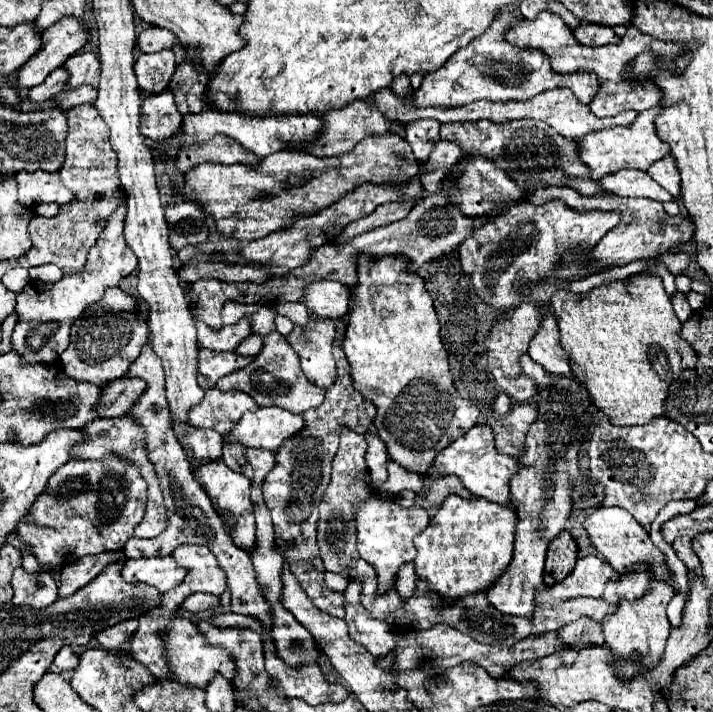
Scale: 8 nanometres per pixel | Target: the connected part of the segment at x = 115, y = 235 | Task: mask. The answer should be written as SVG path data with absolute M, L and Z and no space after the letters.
M124 205L112 213L104 231L100 233L96 245L88 253L88 263L80 275L66 275L58 283L28 283L16 295L16 311L20 321L12 333L12 349L26 361L26 363L48 363L52 365L54 359L68 347L70 341L70 327L82 315L82 311L100 301L100 297L110 287L118 287L120 279L130 275L138 267L136 255L128 247L124 239Z

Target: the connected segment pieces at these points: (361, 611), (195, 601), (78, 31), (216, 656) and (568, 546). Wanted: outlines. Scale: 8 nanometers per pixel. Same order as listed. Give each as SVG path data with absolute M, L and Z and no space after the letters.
M350 581L344 591L344 621L348 625L352 641L366 647L374 657L388 655L394 649L394 629L384 625L384 621L376 621L360 603L360 581Z
M192 593L190 597L184 599L184 603L180 605L180 609L196 615L196 613L204 613L206 609L216 607L216 605L218 605L218 597L216 597L216 595L208 595L208 593Z
M64 19L40 33L40 51L30 57L16 73L16 87L30 89L40 85L54 69L62 67L62 63L80 51L88 41L86 25L80 25L76 19Z
M172 617L166 631L160 633L160 639L164 645L166 665L176 683L194 689L206 689L216 677L216 673L224 675L226 679L232 679L232 661L228 661L228 653L224 653L224 649L212 649L210 645L206 645L206 641L198 633L198 627L190 619Z
M562 531L552 541L552 545L548 547L548 553L546 553L546 571L544 571L546 585L562 581L574 569L576 559L578 559L576 539L568 531Z

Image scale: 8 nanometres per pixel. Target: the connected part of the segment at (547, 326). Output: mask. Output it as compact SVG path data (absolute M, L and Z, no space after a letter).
M548 309L548 313L546 311L542 313L540 327L538 327L536 335L530 341L528 355L554 375L574 377L574 373L568 365L568 355L564 353L564 349L560 349L558 325L556 325L554 313L550 309Z

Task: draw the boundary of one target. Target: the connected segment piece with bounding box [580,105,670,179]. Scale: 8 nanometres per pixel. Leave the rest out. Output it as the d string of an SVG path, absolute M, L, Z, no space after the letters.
M656 105L652 109L646 109L636 117L636 121L628 127L612 127L596 133L588 133L584 139L580 139L580 149L582 149L582 161L592 169L592 177L604 177L608 173L616 173L618 169L642 169L646 171L654 161L662 159L664 155L670 153L670 145L662 141L656 133L656 123L654 119L662 113L664 105Z

